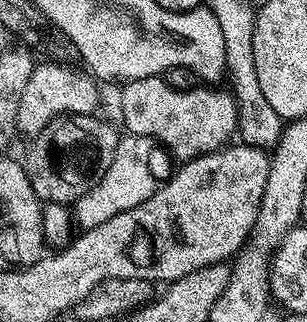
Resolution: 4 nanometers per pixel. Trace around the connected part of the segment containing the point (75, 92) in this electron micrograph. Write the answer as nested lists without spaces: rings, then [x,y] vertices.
[[[44,62],[33,65],[32,75],[26,88],[22,88],[22,100],[18,103],[17,135],[21,139],[31,140],[54,120],[63,114],[96,114],[96,105],[100,102],[100,90],[97,79],[87,69],[79,65],[67,66],[64,62]]]

